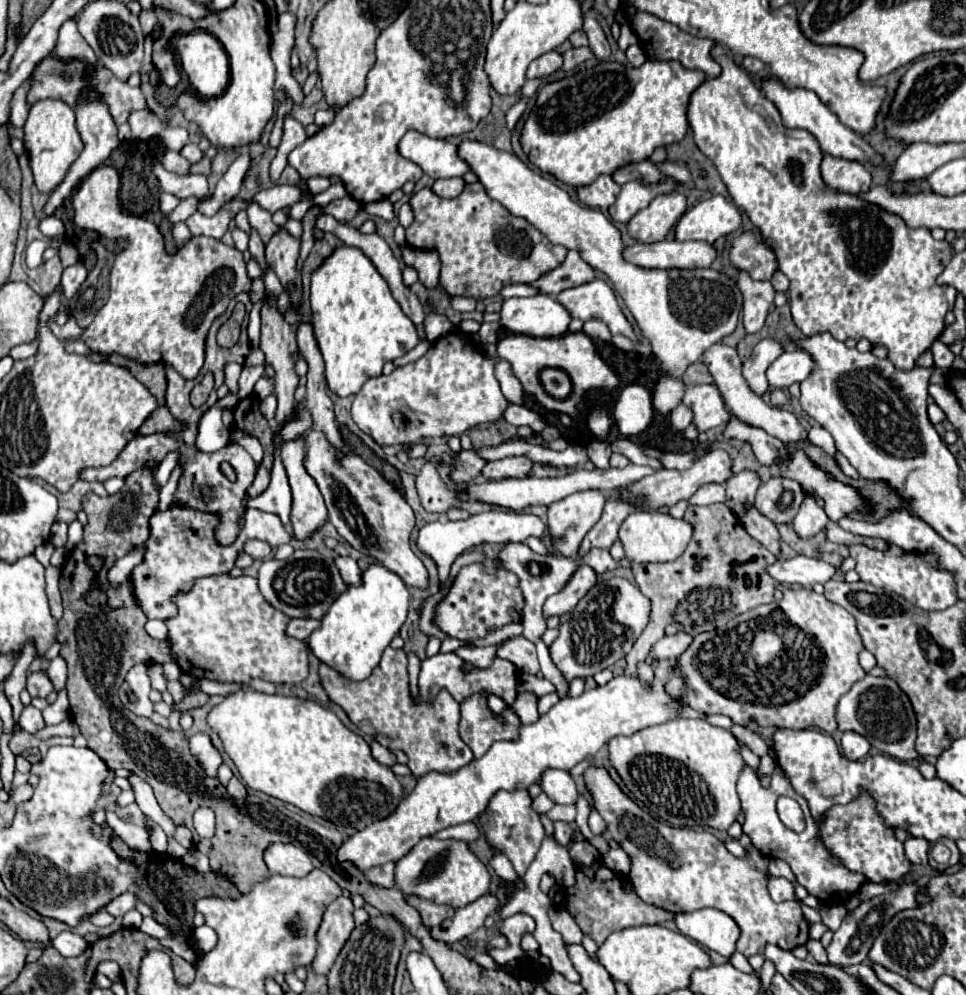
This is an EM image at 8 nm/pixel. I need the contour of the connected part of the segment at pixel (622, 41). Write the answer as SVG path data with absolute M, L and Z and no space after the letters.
M625 23L623 27L621 27L621 37L619 37L619 49L627 49L629 45L633 45L633 43L639 43L639 39L637 39L637 35L635 35L635 31L631 29L631 25L629 23Z

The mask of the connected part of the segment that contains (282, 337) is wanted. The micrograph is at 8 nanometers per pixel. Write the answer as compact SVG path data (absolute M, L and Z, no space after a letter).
M265 297L265 303L261 307L261 351L265 353L267 363L275 369L275 397L279 401L277 417L275 417L275 423L277 423L275 429L277 429L293 413L293 407L295 407L293 393L295 393L297 383L299 383L299 377L293 371L295 361L299 359L299 351L297 351L297 343L295 343L295 331L285 321L285 315L279 311L277 297Z

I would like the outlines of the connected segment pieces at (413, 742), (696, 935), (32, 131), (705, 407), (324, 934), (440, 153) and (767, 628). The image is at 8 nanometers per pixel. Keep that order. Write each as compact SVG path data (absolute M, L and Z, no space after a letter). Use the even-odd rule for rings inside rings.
M387 647L381 663L375 667L375 671L369 675L369 679L361 681L361 683L349 683L347 679L341 679L341 675L337 675L337 671L333 671L331 667L325 667L321 663L319 667L319 677L321 677L321 685L327 691L329 699L337 705L341 705L345 709L345 713L349 715L349 719L367 735L373 735L381 745L385 747L393 747L393 749L401 749L407 757L409 763L407 767L411 769L413 777L421 777L429 771L457 771L461 767L465 767L467 763L471 763L473 753L471 749L461 741L459 737L459 719L461 719L461 705L447 693L441 691L433 703L423 703L421 699L411 699L409 695L409 677L407 677L407 655L399 649L391 649ZM441 743L447 743L447 749L441 747Z
M699 909L691 913L675 915L677 929L683 935L689 935L699 945L717 951L723 957L731 957L741 935L737 923L717 909Z
M41 99L35 105L31 105L23 131L25 131L25 151L29 155L35 185L41 193L49 193L57 187L57 183L61 183L69 165L79 157L83 149L83 141L75 127L75 111L61 99Z
M695 385L685 391L683 405L693 411L693 425L697 431L707 431L729 421L729 413L715 385Z
M341 895L327 907L317 931L317 953L311 963L317 975L329 973L353 927L353 903L349 897Z
M409 131L399 141L399 155L417 163L425 175L433 179L461 177L469 165L457 159L457 147L443 139L433 139L417 131Z
M811 587L783 589L781 601L749 609L747 613L731 619L719 631L715 629L697 635L689 649L677 659L673 677L665 683L665 691L699 713L721 713L741 727L755 721L759 727L783 727L797 731L813 727L833 733L839 727L835 711L841 695L849 691L853 683L863 679L863 669L857 661L861 649L863 643L857 635L855 619L843 607L829 603Z

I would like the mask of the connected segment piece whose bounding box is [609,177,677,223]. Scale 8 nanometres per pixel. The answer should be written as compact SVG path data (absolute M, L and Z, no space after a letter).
M667 177L663 183L657 183L657 185L641 185L639 181L625 183L621 187L617 201L609 207L609 217L615 223L627 223L637 211L647 207L655 195L673 191L675 187L677 183L671 177Z

